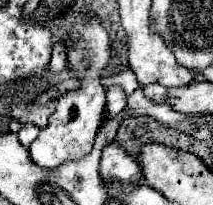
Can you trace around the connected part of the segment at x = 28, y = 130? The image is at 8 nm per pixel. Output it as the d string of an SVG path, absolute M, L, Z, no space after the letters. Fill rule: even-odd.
M24 125L24 127L20 129L20 133L18 133L18 141L20 141L24 147L30 147L30 143L38 137L38 133L40 133L40 129L36 129L34 125Z

